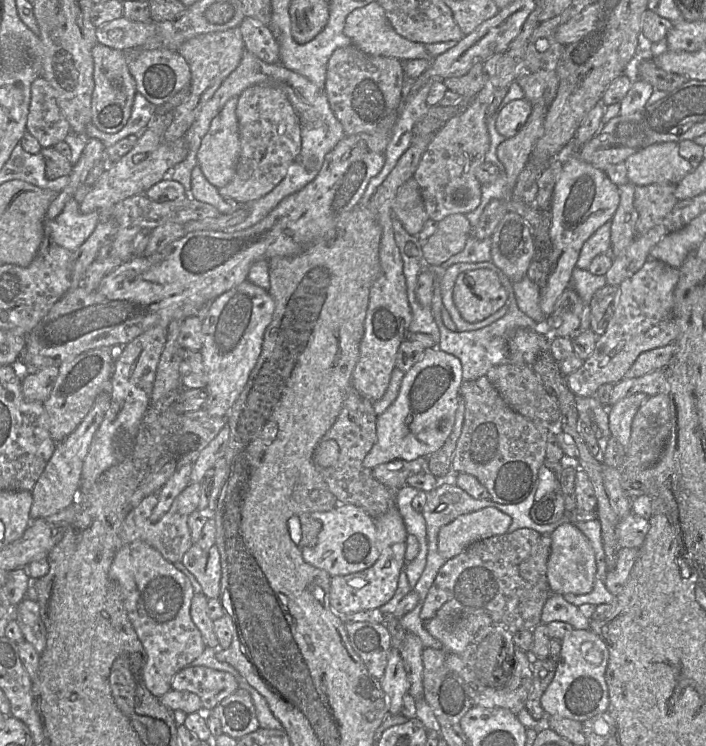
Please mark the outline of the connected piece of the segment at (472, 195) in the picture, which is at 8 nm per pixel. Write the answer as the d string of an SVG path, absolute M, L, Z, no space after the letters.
M497 53L483 62L483 88L465 112L448 120L433 134L413 175L419 185L425 210L429 218L436 222L451 214L467 214L475 210L481 202L482 184L475 172L486 161L490 147L486 111L494 97L497 66L502 56L503 53Z

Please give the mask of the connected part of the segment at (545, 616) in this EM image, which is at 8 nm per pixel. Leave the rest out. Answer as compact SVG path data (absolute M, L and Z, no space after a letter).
M555 593L549 595L541 613L541 623L548 624L553 621L566 622L578 630L589 629L589 619L579 608Z

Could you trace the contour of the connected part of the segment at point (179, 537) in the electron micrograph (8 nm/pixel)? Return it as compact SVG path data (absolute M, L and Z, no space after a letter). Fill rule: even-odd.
M190 483L174 500L170 510L157 522L151 521L151 514L158 503L158 494L151 494L133 508L123 522L119 533L119 548L134 541L144 541L171 563L182 562L185 553L194 544L188 526L190 514L198 509L201 499L201 483Z

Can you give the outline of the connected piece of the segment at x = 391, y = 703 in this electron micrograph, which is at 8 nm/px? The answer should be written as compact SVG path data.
M392 647L389 653L387 666L380 683L388 699L389 713L401 714L403 697L409 692L409 681L400 651L396 648Z

